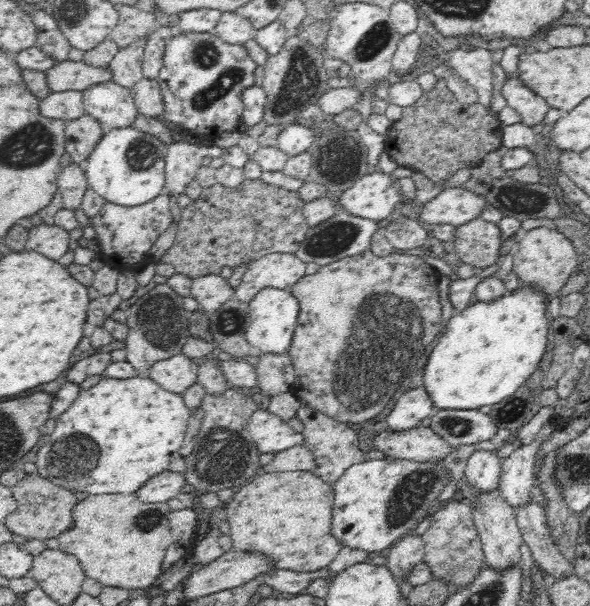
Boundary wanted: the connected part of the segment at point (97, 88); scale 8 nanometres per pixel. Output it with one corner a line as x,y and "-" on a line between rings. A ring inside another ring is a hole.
114,81
99,83
81,92
83,93
86,114
91,115
101,123
104,133
108,133
111,129
133,127
133,123
140,115
130,88
122,87

